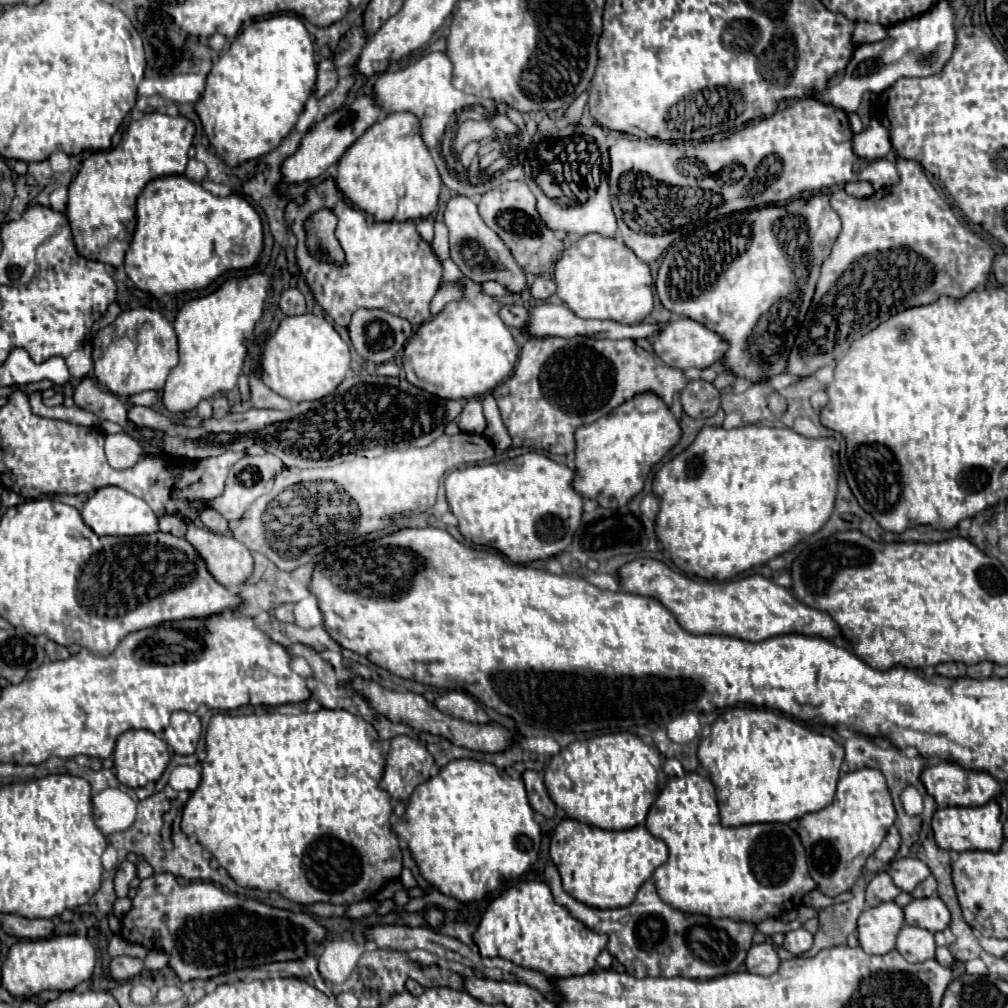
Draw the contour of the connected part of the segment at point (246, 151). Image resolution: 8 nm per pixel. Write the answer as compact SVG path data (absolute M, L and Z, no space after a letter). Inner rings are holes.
M277 14L252 22L240 32L232 42L230 50L218 58L212 66L206 82L206 90L196 104L196 112L202 120L202 128L218 152L218 156L228 166L240 166L246 160L268 154L280 146L280 142L296 126L296 120L306 104L306 98L316 86L316 60L314 60L314 42L310 32L298 16Z

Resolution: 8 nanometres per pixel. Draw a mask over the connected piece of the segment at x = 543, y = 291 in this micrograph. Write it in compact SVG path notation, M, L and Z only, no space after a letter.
M536 276L534 284L530 286L530 294L536 300L548 300L552 294L556 294L556 282L546 276Z

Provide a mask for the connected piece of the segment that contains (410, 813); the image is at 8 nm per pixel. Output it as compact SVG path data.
M470 758L452 760L434 778L418 784L404 816L394 822L392 832L406 840L422 878L444 896L460 902L482 900L500 888L502 882L522 876L536 862L540 846L540 826L528 804L524 782L508 776L494 764Z

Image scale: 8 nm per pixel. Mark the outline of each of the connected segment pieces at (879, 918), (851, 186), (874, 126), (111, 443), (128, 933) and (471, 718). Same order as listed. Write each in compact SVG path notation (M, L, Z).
M882 902L880 906L866 908L858 918L860 948L870 956L894 950L896 936L902 926L904 912L894 902Z
M848 182L846 192L858 194L858 198L868 198L868 196L874 194L874 188L870 184L866 184L866 182Z
M876 118L860 134L854 134L852 146L858 157L868 161L884 158L892 150L890 134Z
M124 432L106 436L104 452L106 452L108 464L110 464L114 470L132 468L134 464L138 464L140 456L144 456L144 452L140 450L140 444L138 444L136 440L132 440L130 436L126 436Z
M152 874L144 878L132 898L132 910L122 920L122 936L128 942L142 944L148 950L164 950L170 954L170 968L182 982L194 978L214 978L224 972L232 972L244 966L258 966L282 960L300 960L306 956L310 944L318 944L326 938L326 930L306 912L288 912L266 906L258 900L246 900L236 894L228 894L212 882L180 884L172 874Z
M446 692L436 698L434 706L440 712L454 716L454 718L460 718L460 720L466 720L470 724L488 724L490 722L482 704L478 704L466 692Z

